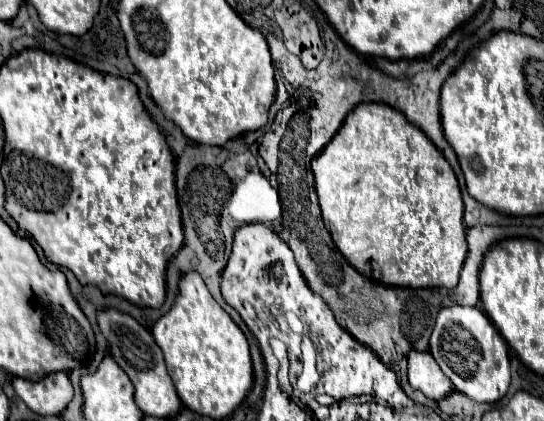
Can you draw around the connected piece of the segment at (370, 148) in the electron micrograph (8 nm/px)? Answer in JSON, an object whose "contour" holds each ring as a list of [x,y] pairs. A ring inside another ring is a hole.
{"contour":[[[369,102],[369,104],[359,104],[345,120],[345,124],[339,128],[335,138],[325,146],[325,150],[313,160],[313,172],[315,172],[315,188],[321,204],[321,214],[323,222],[339,248],[339,252],[347,258],[347,262],[357,270],[365,270],[365,276],[377,278],[379,284],[385,286],[401,286],[401,288],[455,288],[459,282],[459,272],[467,256],[467,240],[465,240],[465,226],[463,226],[463,200],[461,200],[461,190],[459,182],[455,178],[455,172],[447,158],[443,156],[441,150],[435,148],[435,144],[425,136],[423,130],[417,126],[409,124],[405,116],[399,110],[393,110],[391,106]]]}

